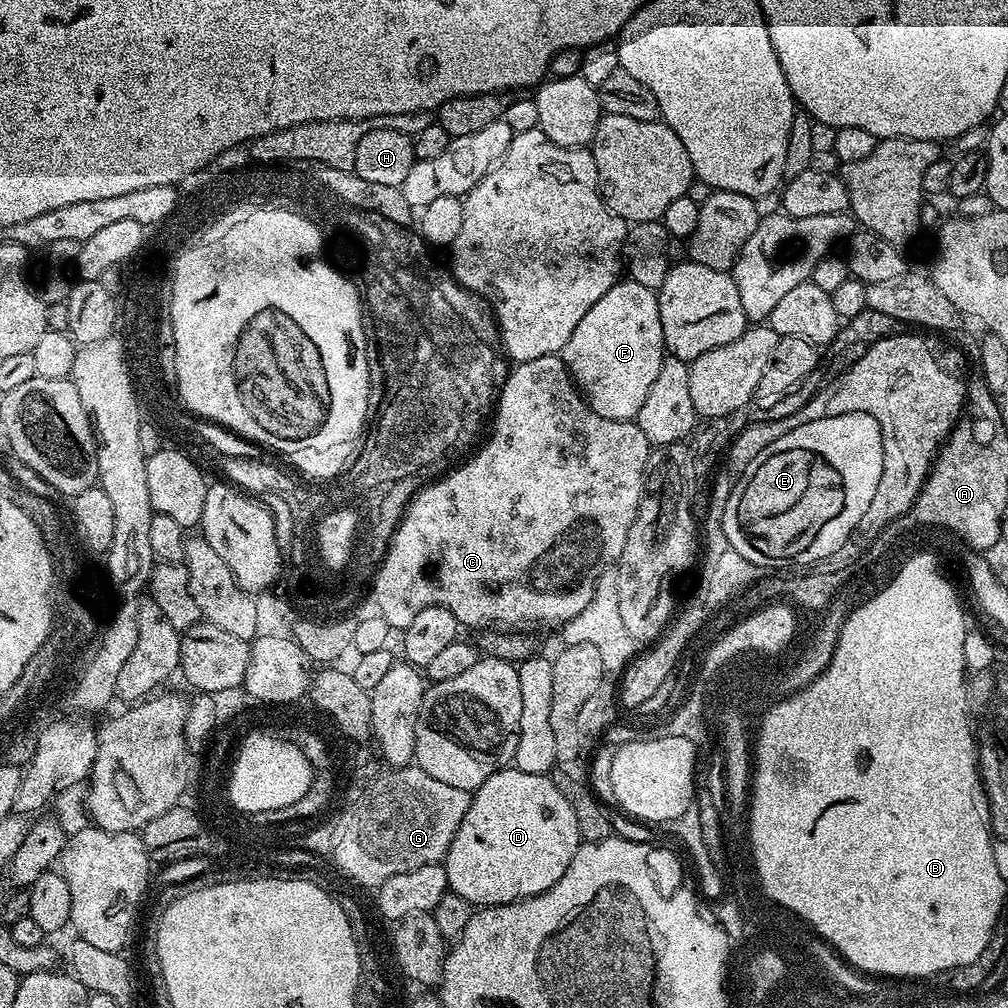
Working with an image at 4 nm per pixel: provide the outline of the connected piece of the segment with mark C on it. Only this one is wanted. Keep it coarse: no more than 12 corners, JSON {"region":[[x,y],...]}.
{"region":[[559,355],[408,504],[394,630],[559,626],[622,554],[646,434]]}

